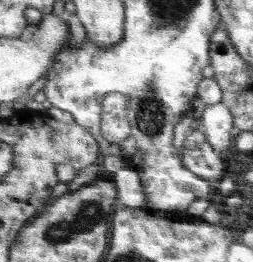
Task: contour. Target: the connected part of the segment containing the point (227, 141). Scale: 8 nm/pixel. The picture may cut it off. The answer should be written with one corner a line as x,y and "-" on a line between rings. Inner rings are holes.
216,103
207,105
201,118
202,130
207,136
207,141
222,154
232,150
234,136
230,134
234,121
232,113
224,104

